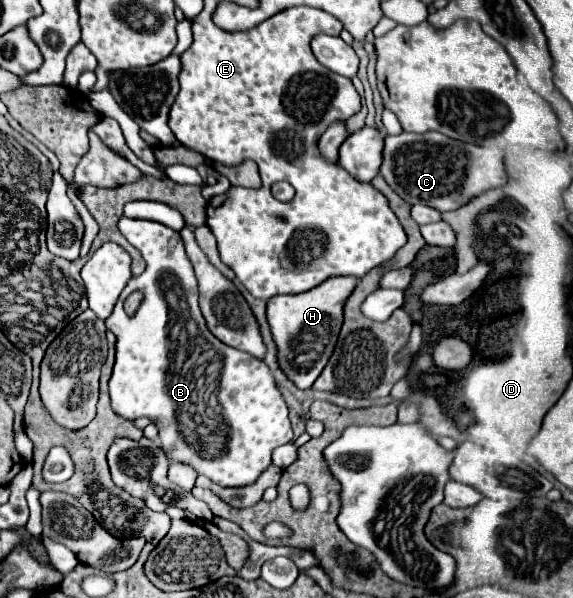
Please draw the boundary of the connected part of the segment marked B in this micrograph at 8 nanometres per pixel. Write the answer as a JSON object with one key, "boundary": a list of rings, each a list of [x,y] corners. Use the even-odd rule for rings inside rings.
{"boundary":[[[126,216],[120,218],[118,228],[124,238],[140,250],[146,260],[146,270],[140,276],[130,278],[114,312],[106,318],[106,328],[116,336],[116,364],[110,378],[114,412],[128,420],[148,416],[158,428],[164,454],[170,462],[186,464],[220,486],[238,488],[254,484],[272,464],[272,450],[292,442],[288,406],[282,400],[268,366],[250,354],[222,344],[210,334],[198,308],[196,276],[176,230],[152,220],[132,220]],[[136,290],[144,294],[144,300],[136,314],[128,316],[122,304]]]}

